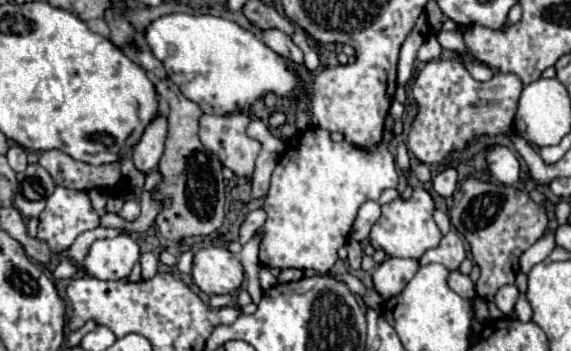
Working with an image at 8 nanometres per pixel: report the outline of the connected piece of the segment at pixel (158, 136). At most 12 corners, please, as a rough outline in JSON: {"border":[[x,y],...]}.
{"border":[[160,115],[134,147],[132,163],[148,175],[162,157],[168,121]]}

